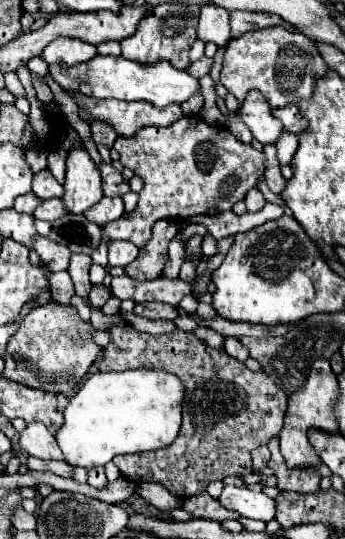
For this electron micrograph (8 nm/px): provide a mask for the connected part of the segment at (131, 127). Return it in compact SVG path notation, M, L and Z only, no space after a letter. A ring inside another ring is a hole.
M74 95L80 107L88 107L92 119L106 119L114 125L118 135L132 137L138 129L154 125L154 127L168 127L182 117L180 105L168 105L164 109L154 107L148 101L116 101L116 99L88 99Z

